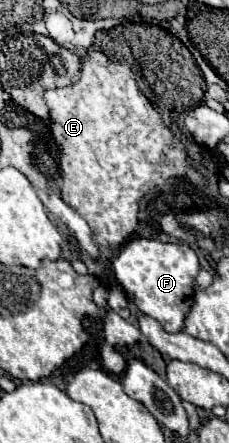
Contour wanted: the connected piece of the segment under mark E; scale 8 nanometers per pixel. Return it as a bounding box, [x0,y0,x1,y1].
[45,49,205,249]

